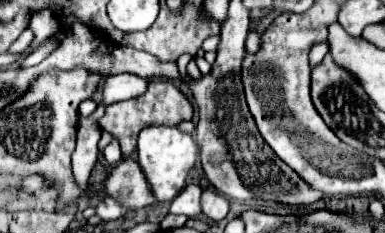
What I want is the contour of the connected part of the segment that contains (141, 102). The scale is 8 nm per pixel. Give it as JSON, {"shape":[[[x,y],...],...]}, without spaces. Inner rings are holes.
{"shape":[[[152,80],[148,86],[148,92],[126,102],[110,104],[106,106],[106,114],[100,118],[100,128],[108,130],[114,138],[120,140],[122,154],[132,154],[136,150],[136,140],[142,128],[146,126],[176,126],[182,120],[192,120],[192,104],[184,98],[184,94],[168,80]]]}

